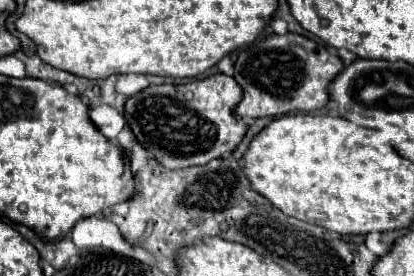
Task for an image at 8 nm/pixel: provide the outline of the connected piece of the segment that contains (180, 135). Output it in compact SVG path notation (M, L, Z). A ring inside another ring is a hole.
M225 74L189 84L149 86L125 102L125 116L139 144L167 168L189 168L229 156L247 134L247 124L235 114L243 98L239 84Z

